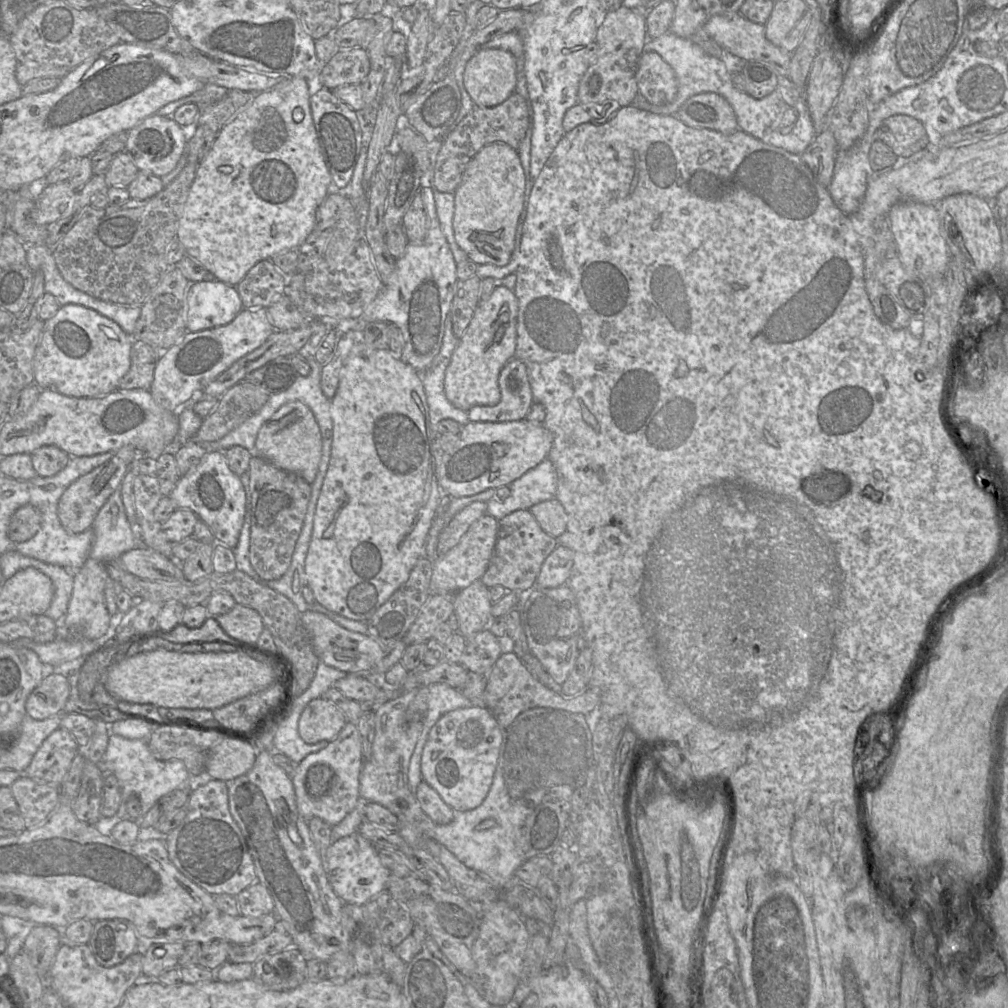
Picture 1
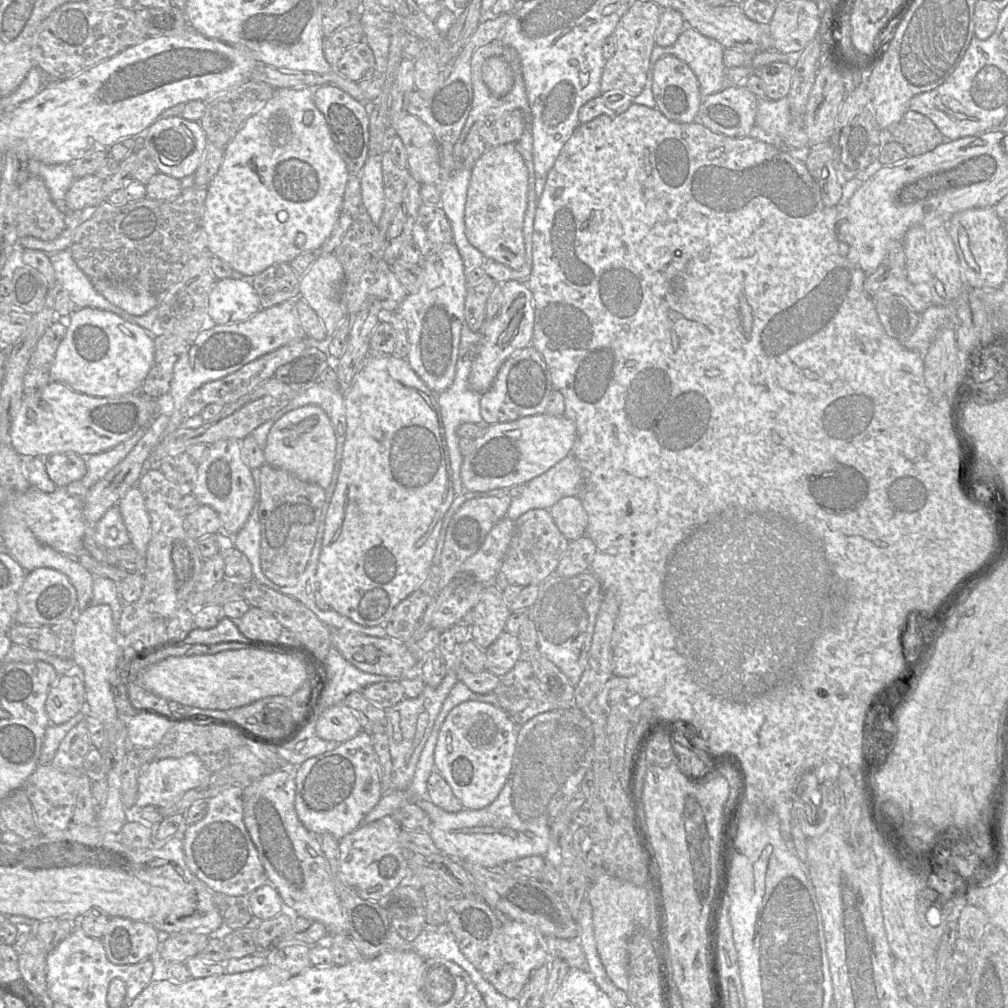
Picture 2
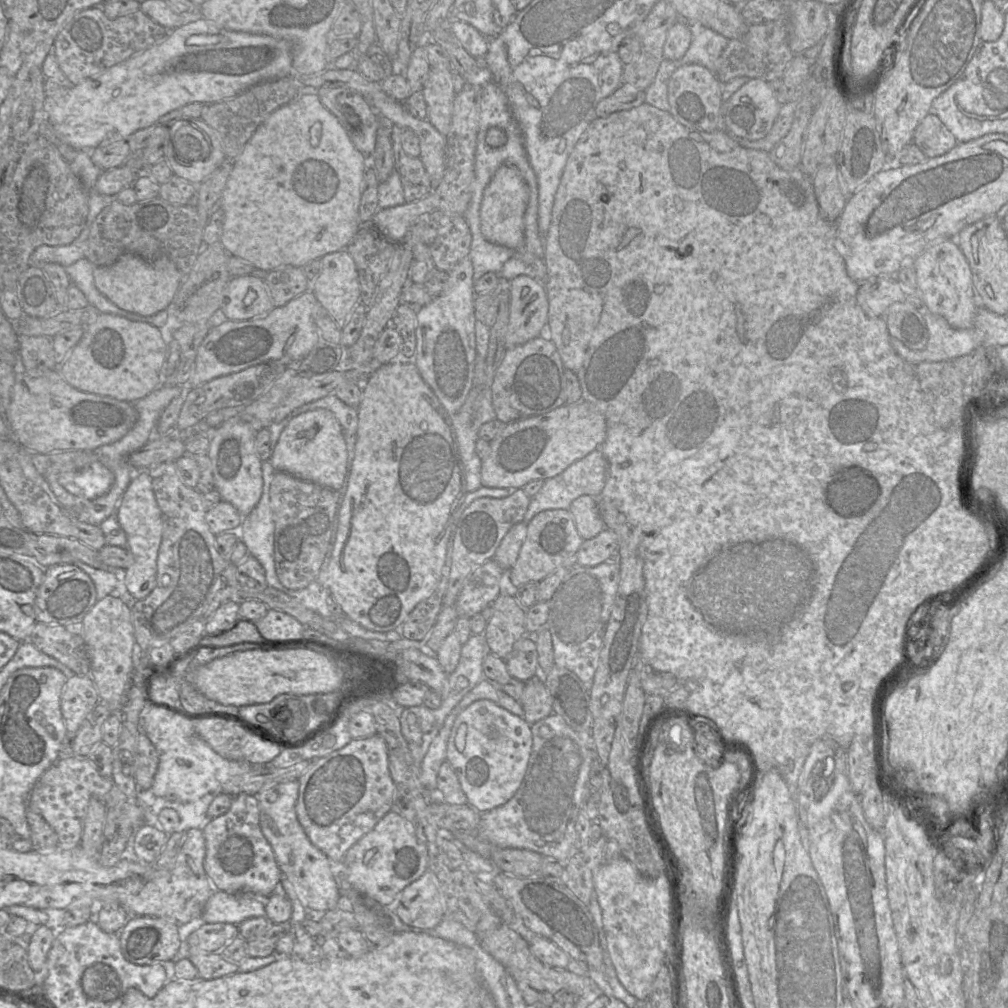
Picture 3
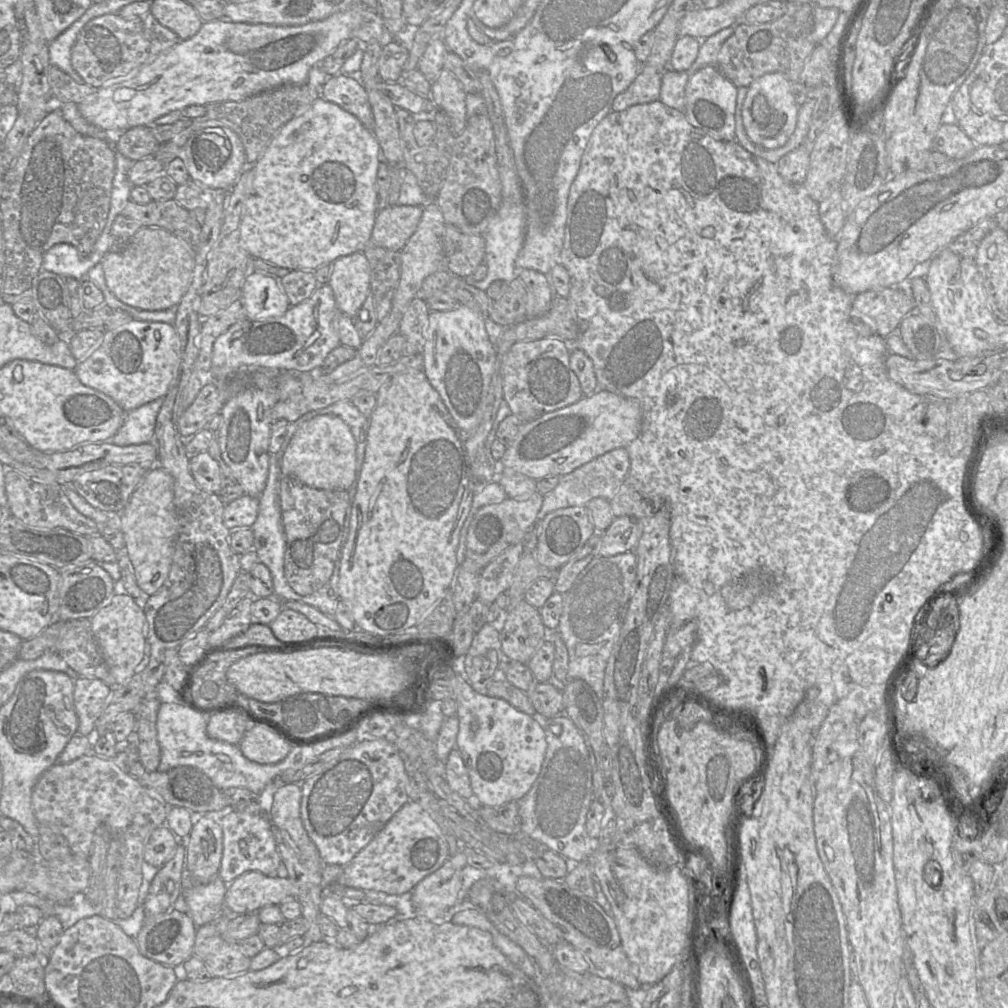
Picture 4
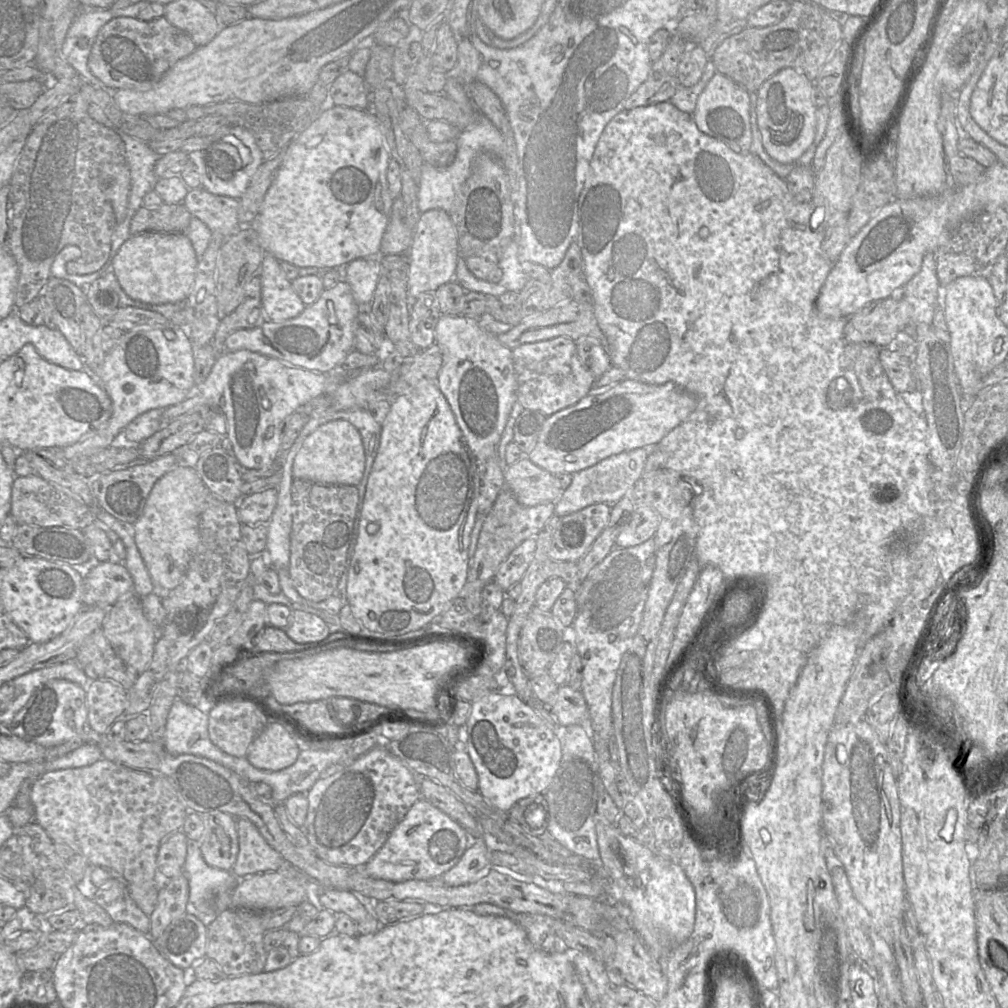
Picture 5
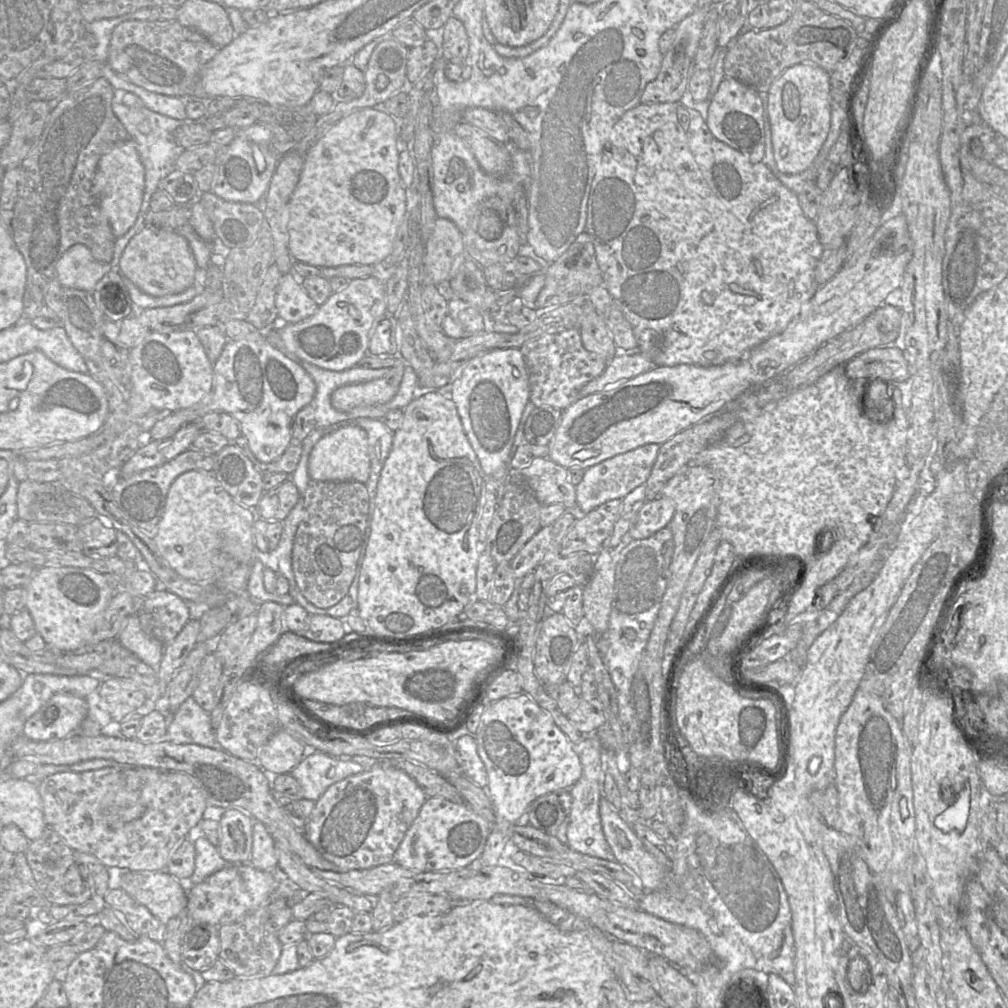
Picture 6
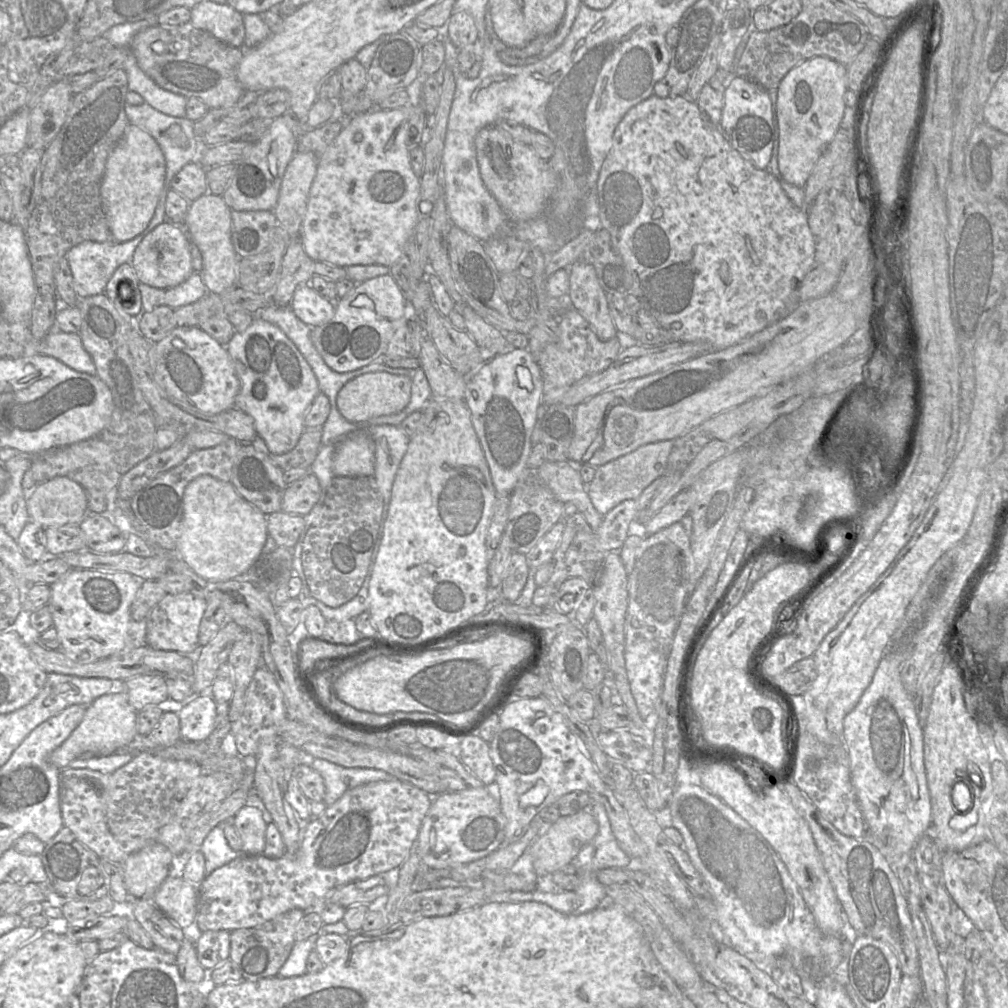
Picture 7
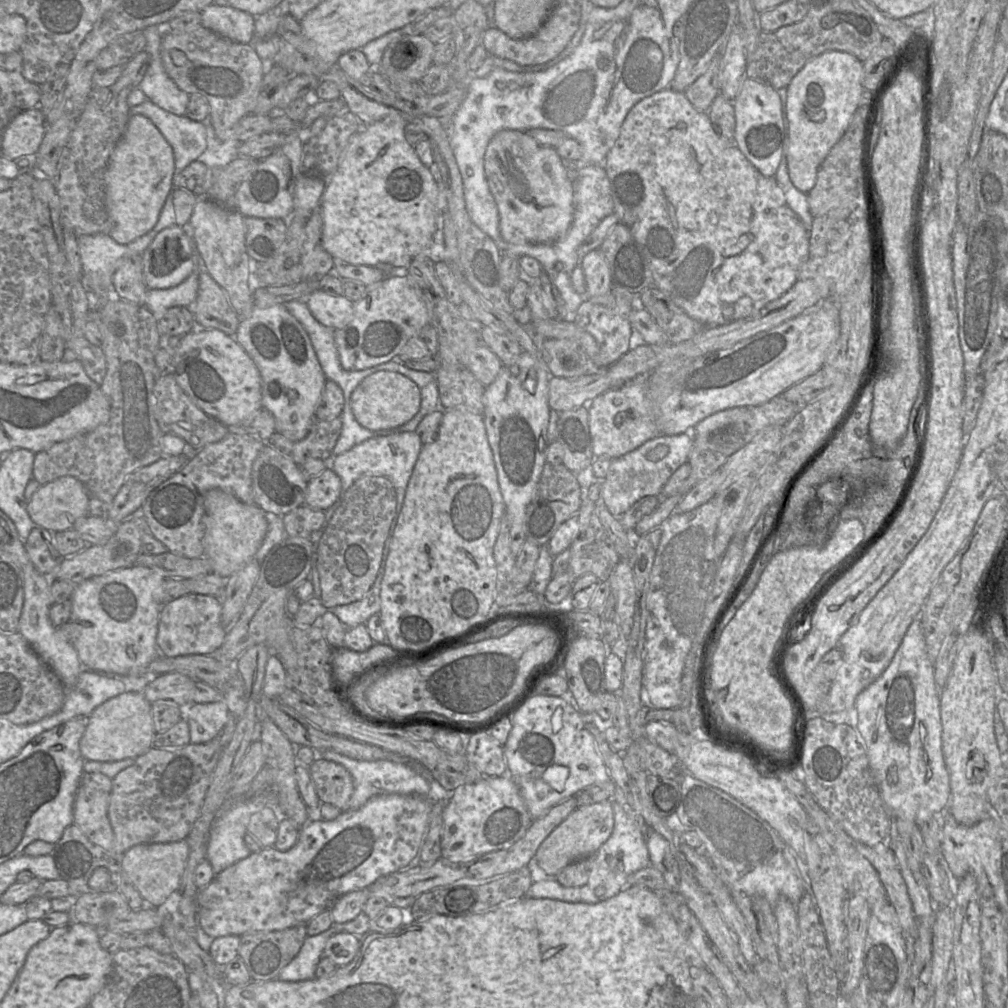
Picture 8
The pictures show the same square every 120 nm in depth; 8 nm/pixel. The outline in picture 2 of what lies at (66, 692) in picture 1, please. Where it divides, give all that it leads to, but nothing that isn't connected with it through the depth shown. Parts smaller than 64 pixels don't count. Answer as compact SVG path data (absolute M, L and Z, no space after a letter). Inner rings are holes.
M59 676L49 691L45 710L50 723L60 725L79 713L85 704L83 680L77 676Z

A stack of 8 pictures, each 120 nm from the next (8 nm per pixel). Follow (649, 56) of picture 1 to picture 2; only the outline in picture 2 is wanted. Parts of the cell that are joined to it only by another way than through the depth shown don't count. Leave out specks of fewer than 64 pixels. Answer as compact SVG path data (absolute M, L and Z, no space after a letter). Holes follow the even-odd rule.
M667 55L655 62L652 71L656 108L675 122L695 122L703 97L698 79L688 64Z

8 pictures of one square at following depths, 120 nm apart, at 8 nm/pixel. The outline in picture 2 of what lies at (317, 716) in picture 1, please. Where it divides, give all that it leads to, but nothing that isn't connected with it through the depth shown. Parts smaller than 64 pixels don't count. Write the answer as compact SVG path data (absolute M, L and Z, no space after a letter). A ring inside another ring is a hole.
M338 704L319 714L315 730L323 740L342 743L355 737L362 728L353 711L344 704Z

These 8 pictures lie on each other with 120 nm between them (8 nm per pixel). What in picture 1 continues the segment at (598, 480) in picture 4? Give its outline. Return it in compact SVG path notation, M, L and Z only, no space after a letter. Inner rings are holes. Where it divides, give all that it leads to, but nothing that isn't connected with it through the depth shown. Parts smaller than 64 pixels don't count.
M545 459L507 486L510 495L506 499L489 499L486 514L500 520L517 510L556 498L557 484L556 469L549 459Z

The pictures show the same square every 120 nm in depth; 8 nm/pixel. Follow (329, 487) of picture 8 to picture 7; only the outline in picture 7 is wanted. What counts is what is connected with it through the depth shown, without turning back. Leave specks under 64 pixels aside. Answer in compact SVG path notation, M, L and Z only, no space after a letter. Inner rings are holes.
M308 474L287 486L282 499L281 512L301 517L309 514L319 501L321 492L316 476Z

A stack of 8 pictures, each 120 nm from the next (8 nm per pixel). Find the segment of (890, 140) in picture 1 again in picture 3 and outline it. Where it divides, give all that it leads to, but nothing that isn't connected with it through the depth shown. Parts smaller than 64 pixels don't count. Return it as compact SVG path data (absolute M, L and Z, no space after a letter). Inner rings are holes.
M929 113L916 127L913 143L928 157L944 155L958 142L939 117Z

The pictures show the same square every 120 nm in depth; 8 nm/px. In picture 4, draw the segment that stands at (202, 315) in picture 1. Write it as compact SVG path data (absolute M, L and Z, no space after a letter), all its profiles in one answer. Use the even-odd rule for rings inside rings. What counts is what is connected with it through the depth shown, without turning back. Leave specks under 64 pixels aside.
M255 271L246 275L240 300L251 321L282 316L291 306L279 281Z

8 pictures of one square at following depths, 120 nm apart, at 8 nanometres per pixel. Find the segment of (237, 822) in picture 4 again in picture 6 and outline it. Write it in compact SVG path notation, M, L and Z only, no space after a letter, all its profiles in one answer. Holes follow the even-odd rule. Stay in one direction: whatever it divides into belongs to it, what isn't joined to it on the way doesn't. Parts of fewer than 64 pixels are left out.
M255 821L253 825L253 845L249 863L261 871L273 871L278 868L275 841L259 821Z

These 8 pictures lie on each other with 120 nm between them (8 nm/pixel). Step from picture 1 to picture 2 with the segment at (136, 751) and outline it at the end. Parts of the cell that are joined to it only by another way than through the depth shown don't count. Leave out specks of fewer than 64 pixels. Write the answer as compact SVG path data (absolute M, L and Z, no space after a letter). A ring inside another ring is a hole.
M137 712L137 714L128 719L126 725L132 746L153 748L160 743L174 723L154 714ZM196 754L152 761L143 768L139 775L138 795L135 805L142 809L146 806L168 806L180 800L187 791L207 782L211 775L212 772L205 767Z

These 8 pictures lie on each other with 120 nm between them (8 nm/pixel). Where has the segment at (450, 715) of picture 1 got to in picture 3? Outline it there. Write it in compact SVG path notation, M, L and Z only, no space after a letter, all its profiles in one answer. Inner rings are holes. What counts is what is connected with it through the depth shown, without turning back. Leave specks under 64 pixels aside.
M477 700L456 717L446 760L455 770L468 804L483 813L509 801L520 787L532 751L531 725L490 700Z

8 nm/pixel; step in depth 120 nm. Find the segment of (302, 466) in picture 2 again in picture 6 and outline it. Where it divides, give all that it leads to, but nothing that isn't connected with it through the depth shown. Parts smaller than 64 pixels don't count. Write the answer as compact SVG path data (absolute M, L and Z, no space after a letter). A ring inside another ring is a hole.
M348 425L322 437L313 447L309 456L308 474L315 481L356 481L365 484L370 475L370 456L366 431L358 426Z

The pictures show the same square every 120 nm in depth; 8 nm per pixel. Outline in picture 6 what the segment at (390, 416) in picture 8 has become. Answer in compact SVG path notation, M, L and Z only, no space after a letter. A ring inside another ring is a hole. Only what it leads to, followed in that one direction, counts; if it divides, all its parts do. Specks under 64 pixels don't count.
M396 360L394 366L386 368L389 374L384 378L339 387L331 396L332 406L337 411L348 412L359 406L389 402L398 392L405 367L406 361Z

